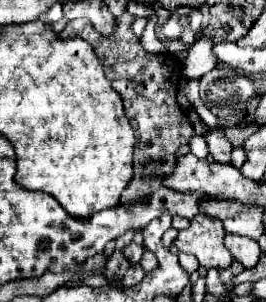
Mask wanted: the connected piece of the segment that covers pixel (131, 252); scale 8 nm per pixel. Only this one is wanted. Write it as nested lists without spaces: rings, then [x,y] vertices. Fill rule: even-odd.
[[[130,243],[128,247],[122,249],[124,257],[130,261],[130,263],[138,263],[142,259],[142,253],[144,253],[144,247],[142,245],[136,245],[136,243]]]

